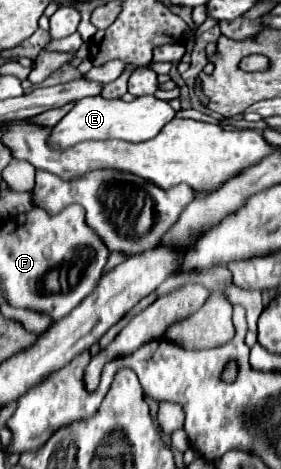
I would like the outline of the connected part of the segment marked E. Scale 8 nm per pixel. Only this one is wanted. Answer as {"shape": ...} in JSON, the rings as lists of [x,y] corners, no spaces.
{"shape":[[[88,96],[74,104],[74,108],[52,128],[50,144],[56,148],[70,148],[84,140],[106,140],[118,138],[126,142],[144,142],[154,138],[162,126],[166,126],[174,118],[174,110],[168,102],[162,102],[154,96],[140,96],[132,102],[122,100],[106,100],[102,96]]]}

